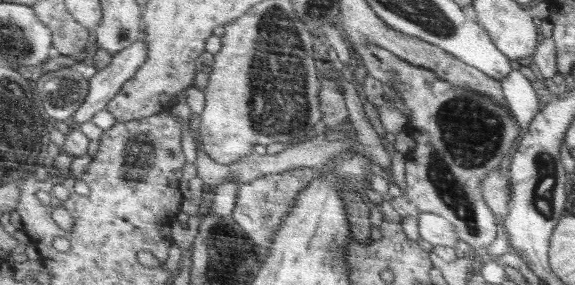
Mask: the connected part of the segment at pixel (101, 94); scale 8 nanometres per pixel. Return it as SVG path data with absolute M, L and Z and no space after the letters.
M141 32L136 43L111 56L109 63L88 80L88 95L68 126L80 126L92 121L96 112L104 110L120 88L135 75L147 57L147 44L143 36L146 35Z

